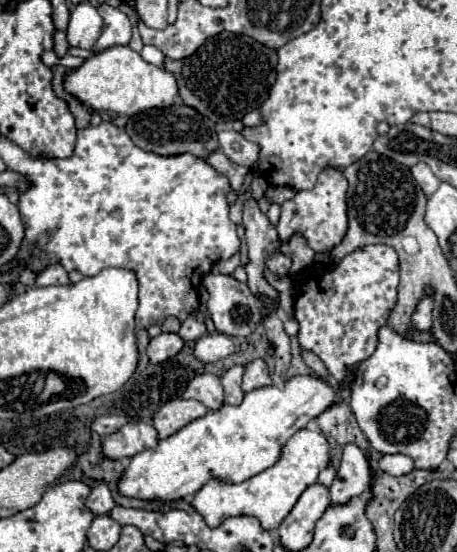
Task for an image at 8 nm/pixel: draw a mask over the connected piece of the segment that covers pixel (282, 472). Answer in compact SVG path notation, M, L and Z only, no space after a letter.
M303 428L287 440L287 444L281 450L281 458L271 468L263 470L261 474L241 484L211 480L195 494L191 506L205 518L205 522L211 528L221 526L223 520L231 516L253 516L261 522L265 530L275 530L283 522L283 518L291 512L303 490L313 482L317 482L317 476L327 466L327 462L329 462L329 442L325 440L325 436L321 432Z

